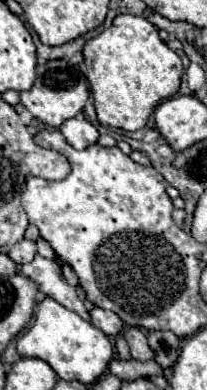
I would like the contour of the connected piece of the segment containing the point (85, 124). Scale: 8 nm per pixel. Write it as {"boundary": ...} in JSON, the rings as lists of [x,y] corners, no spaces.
{"boundary":[[[77,117],[67,119],[59,127],[59,131],[65,135],[67,143],[73,145],[75,149],[85,149],[85,147],[97,143],[97,139],[99,139],[99,131],[87,119],[77,119]]]}

